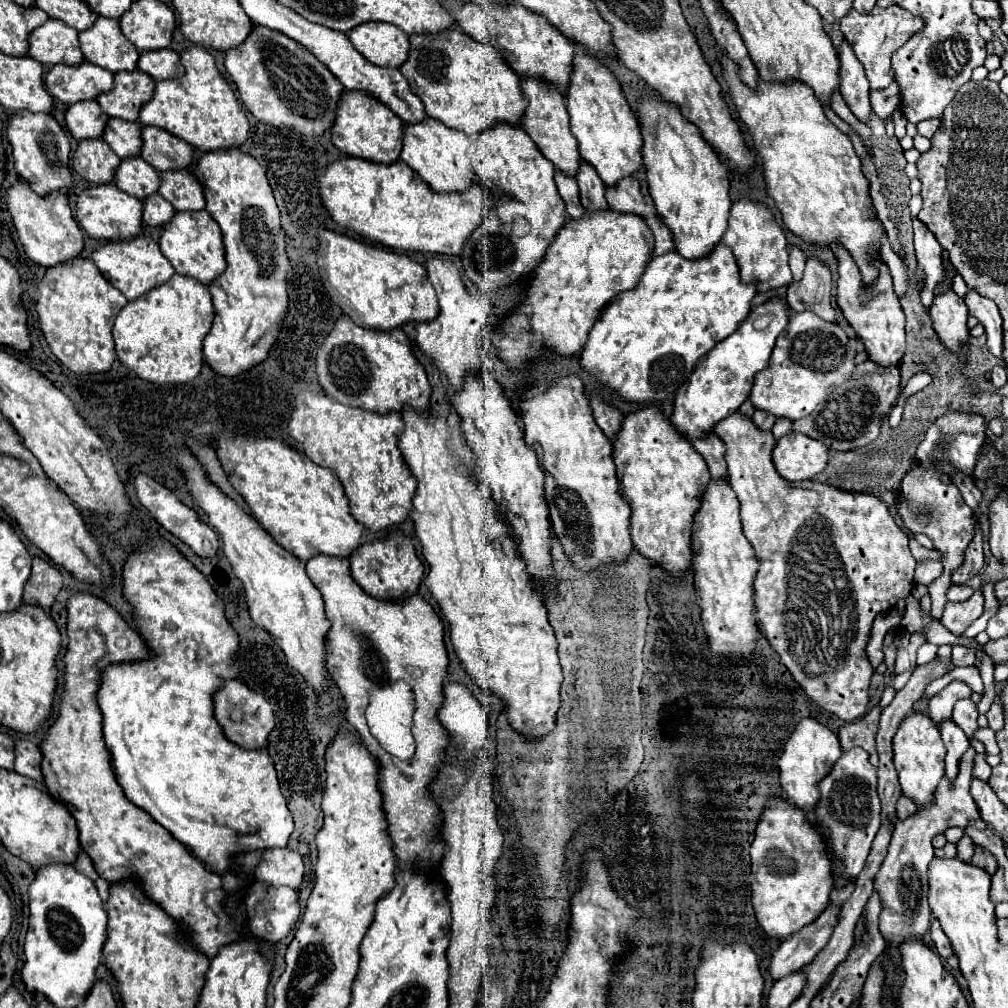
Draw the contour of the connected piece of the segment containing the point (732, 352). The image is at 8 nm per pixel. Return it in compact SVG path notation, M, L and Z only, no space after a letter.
M773 297L761 305L755 305L747 319L731 333L725 341L719 341L697 367L693 369L689 383L685 383L676 393L675 411L671 415L673 425L689 439L713 425L731 413L735 413L741 403L749 397L755 373L763 371L769 365L775 341L789 325L789 303L783 297Z

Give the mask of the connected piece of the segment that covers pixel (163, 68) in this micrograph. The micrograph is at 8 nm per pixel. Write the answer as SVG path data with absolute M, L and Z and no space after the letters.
M161 49L161 51L141 51L137 67L143 73L149 73L155 81L163 81L169 77L181 77L181 63L179 55L171 49Z

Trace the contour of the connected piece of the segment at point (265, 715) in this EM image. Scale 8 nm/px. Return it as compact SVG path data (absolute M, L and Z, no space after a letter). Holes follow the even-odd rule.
M227 681L217 691L217 695L213 697L213 701L215 701L215 717L217 717L219 725L223 727L223 731L225 731L225 735L227 735L229 741L233 741L233 743L237 743L241 747L255 747L255 749L263 747L267 743L267 735L273 729L273 709L271 709L271 705L261 695L257 695L255 691L251 691L241 681ZM235 709L239 709L243 713L241 723L235 723L231 719L231 713Z

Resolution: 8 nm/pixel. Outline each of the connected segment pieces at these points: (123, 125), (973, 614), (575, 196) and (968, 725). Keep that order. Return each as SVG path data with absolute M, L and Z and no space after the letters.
M111 117L107 121L103 139L121 159L139 155L141 151L141 129L137 121L129 123L129 121L121 121L119 117Z
M975 591L971 599L963 603L945 603L943 615L941 615L941 625L947 627L953 635L963 635L965 629L983 613L983 593Z
M555 171L555 183L557 183L559 195L565 201L565 207L567 207L567 213L571 215L571 219L579 219L583 215L583 209L579 203L579 187L577 187L575 177Z
M961 699L961 701L957 701L951 717L953 717L953 721L957 721L957 725L965 731L965 735L967 735L969 739L971 739L973 733L979 729L979 725L977 725L979 711L977 711L977 705L975 705L971 699Z

